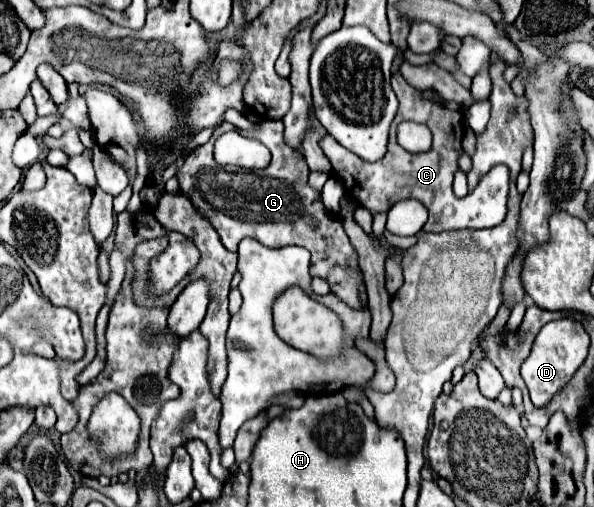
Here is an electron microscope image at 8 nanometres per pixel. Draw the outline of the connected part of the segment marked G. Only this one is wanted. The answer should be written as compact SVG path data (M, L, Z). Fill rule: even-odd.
M262 120L262 124L256 124L254 130L238 130L243 135L260 140L272 152L270 166L254 172L242 168L224 168L214 162L214 140L230 130L237 129L232 124L218 126L208 144L194 148L186 156L184 166L178 172L180 190L190 198L196 210L212 222L228 250L236 252L238 242L246 236L270 248L302 246L312 254L310 276L324 278L330 284L330 290L348 306L356 310L366 308L366 302L360 300L362 270L358 266L358 252L350 244L342 220L324 208L320 190L308 184L308 164L284 142L282 122Z

